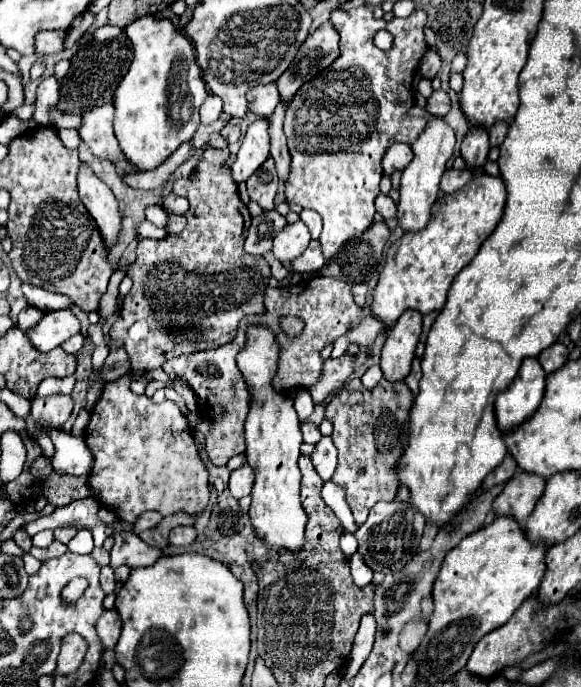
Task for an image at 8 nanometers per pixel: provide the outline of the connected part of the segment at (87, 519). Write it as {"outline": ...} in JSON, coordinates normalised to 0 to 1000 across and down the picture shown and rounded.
{"outline":[[[143,725],[143,728],[133,728],[133,731],[119,734],[119,737],[98,739],[88,751],[71,751],[71,754],[64,754],[57,760],[46,760],[36,769],[50,780],[60,780],[64,774],[81,771],[81,769],[88,769],[88,771],[108,769],[108,766],[126,766],[133,771],[150,769],[160,777],[164,795],[177,795],[181,783],[188,783],[194,777],[229,774],[229,763],[222,763],[215,757],[205,757],[205,754],[198,754],[191,763],[181,763],[167,751],[167,742],[170,742],[170,731],[164,725]]]}

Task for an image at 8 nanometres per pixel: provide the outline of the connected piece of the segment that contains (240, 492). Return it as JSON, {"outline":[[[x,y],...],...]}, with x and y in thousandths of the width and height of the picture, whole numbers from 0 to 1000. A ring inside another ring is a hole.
{"outline":[[[418,675],[415,681],[401,684],[398,687],[398,696],[394,696],[394,713],[398,719],[411,728],[425,719],[432,719],[432,710],[435,710],[435,684],[429,675]]]}

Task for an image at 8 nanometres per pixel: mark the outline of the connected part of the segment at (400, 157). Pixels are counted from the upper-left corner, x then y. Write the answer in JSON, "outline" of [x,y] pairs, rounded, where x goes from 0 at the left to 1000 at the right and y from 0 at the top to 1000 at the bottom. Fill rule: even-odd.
{"outline":[[[676,210],[659,227],[659,253],[673,256],[680,247],[694,247],[707,236],[707,215],[701,210]]]}

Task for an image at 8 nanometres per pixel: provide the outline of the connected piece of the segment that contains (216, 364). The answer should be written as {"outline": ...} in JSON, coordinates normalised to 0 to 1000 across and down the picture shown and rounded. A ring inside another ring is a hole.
{"outline":[[[418,463],[411,469],[408,477],[408,489],[401,492],[401,498],[377,504],[377,507],[363,507],[363,509],[349,509],[349,512],[336,512],[325,518],[305,518],[294,521],[281,530],[284,541],[305,541],[312,550],[322,553],[322,559],[329,562],[329,568],[339,574],[343,585],[363,591],[370,600],[380,603],[380,614],[363,614],[367,623],[356,635],[353,643],[353,658],[360,664],[360,670],[367,672],[367,678],[387,678],[394,667],[418,661],[422,658],[422,638],[418,638],[418,617],[425,608],[425,597],[432,588],[432,574],[418,556],[418,547],[411,544],[411,536],[404,533],[404,515],[418,507],[422,498],[422,475],[425,475],[425,463]]]}

